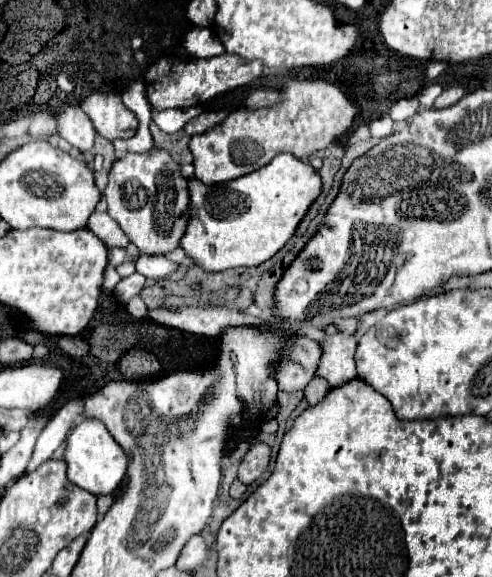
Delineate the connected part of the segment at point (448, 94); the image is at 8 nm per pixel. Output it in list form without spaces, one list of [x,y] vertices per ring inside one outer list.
[[[452,86],[452,88],[446,88],[438,98],[436,98],[436,102],[434,102],[434,106],[436,108],[448,108],[448,106],[452,106],[452,104],[456,104],[460,98],[464,96],[464,90],[462,88],[458,88],[458,86]]]

